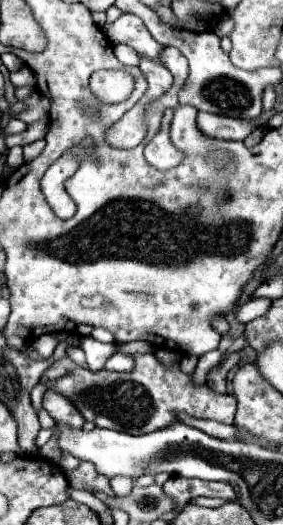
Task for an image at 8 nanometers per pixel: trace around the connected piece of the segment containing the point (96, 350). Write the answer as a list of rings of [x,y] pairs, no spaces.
[[[84,336],[82,342],[80,342],[80,348],[86,352],[86,360],[88,360],[88,370],[90,372],[102,370],[106,360],[114,354],[114,344],[98,342],[92,336]]]

